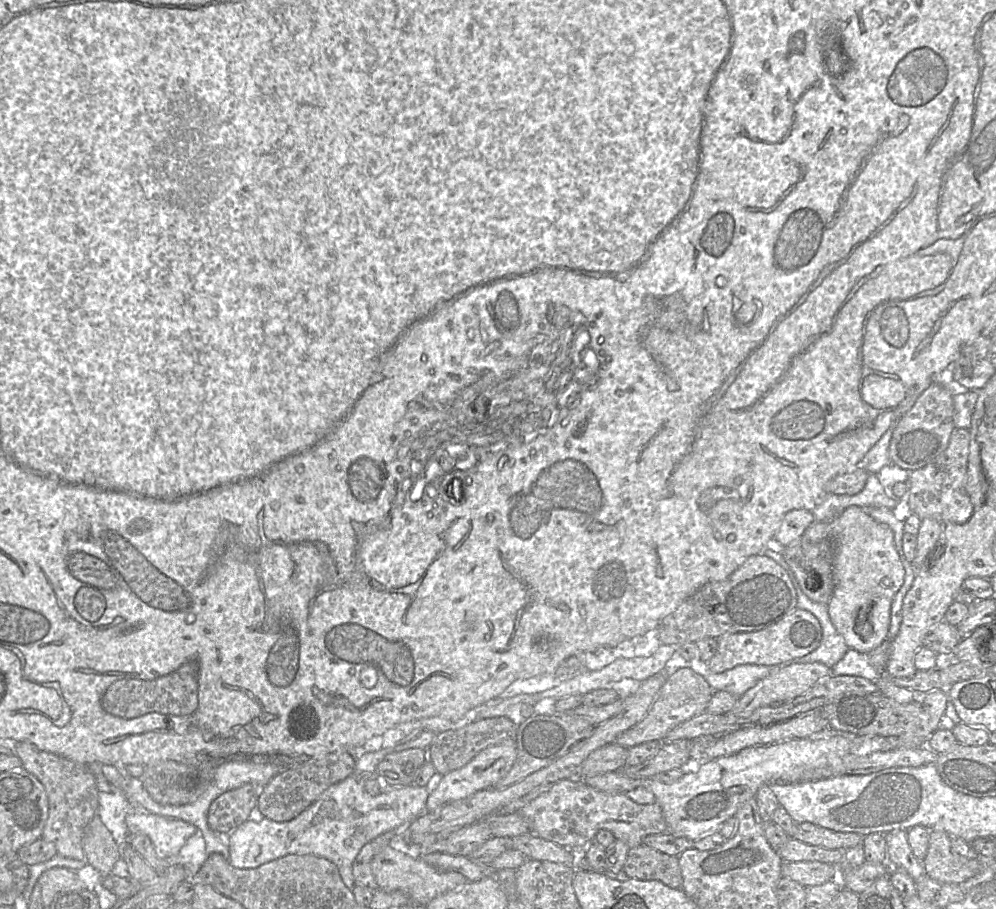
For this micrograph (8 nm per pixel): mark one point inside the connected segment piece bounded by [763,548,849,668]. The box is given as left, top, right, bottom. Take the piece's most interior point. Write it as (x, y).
(832, 647)

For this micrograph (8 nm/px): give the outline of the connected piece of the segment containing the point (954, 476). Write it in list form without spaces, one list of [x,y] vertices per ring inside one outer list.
[[[955,428],[947,448],[926,466],[911,471],[906,483],[906,498],[912,513],[921,520],[934,518],[942,523],[965,524],[973,514],[973,506],[966,493],[966,476],[970,446],[970,431]]]

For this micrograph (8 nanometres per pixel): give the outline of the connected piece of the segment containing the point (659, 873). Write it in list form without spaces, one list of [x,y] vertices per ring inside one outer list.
[[[643,844],[629,849],[622,871],[629,878],[659,880],[675,889],[681,889],[683,884],[678,856],[659,852]]]

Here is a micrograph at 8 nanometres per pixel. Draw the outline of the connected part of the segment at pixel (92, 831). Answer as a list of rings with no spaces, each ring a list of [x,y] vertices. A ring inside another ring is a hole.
[[[95,814],[86,827],[83,837],[85,861],[102,876],[111,874],[111,869],[119,858],[118,846],[111,832]]]

